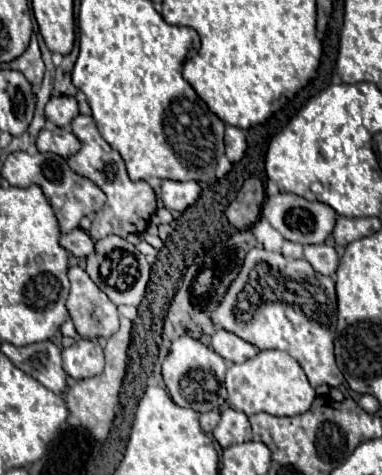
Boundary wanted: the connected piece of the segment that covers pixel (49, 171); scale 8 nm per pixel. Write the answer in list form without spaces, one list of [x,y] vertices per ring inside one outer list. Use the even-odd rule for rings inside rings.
[[[10,152],[8,158],[4,160],[2,176],[12,186],[30,186],[30,184],[42,186],[44,196],[54,208],[62,234],[68,234],[70,230],[78,228],[82,216],[92,216],[98,208],[104,206],[104,192],[100,192],[100,188],[96,188],[96,184],[92,184],[88,178],[72,172],[68,162],[52,152],[38,152],[34,156],[26,152]]]

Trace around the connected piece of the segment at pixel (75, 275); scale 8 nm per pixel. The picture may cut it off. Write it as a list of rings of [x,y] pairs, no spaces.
[[[72,266],[68,270],[72,290],[68,296],[68,312],[76,324],[80,336],[96,340],[110,338],[118,330],[116,306],[96,288],[90,276],[80,268]]]

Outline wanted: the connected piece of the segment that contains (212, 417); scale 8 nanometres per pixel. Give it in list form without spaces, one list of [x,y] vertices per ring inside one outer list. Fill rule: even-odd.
[[[204,412],[204,414],[200,414],[200,426],[202,426],[204,432],[208,432],[208,434],[212,434],[212,430],[214,430],[216,424],[218,424],[218,420],[220,420],[220,414],[218,414],[218,412]]]

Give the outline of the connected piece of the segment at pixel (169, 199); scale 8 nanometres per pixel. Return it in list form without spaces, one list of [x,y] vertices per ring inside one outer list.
[[[162,180],[162,202],[172,212],[184,212],[192,206],[200,196],[200,184],[196,180],[178,182],[178,180]]]

